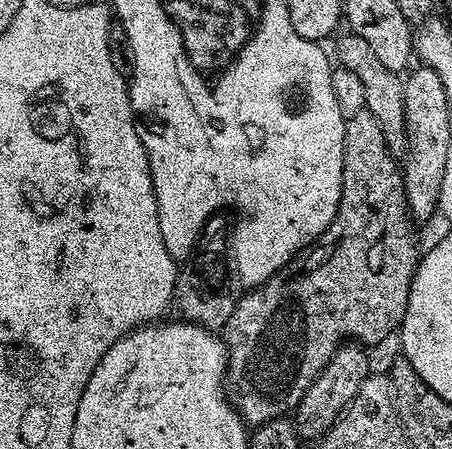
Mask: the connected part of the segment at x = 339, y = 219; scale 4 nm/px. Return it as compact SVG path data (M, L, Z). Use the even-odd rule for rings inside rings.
M363 109L362 111L358 111L358 115L354 115L353 117L347 118L344 123L344 154L342 155L342 195L340 196L340 206L338 207L338 211L334 215L334 219L330 223L330 227L323 233L320 238L318 238L314 244L308 246L307 249L304 250L303 253L293 257L292 262L288 264L288 268L281 269L279 271L273 272L272 278L268 280L266 283L262 283L261 285L257 285L254 289L249 289L243 295L244 298L239 298L236 301L236 306L234 307L234 315L230 315L230 319L224 324L222 330L222 340L224 343L225 349L228 351L228 372L226 374L226 392L228 394L228 400L231 401L232 406L236 408L236 412L240 414L241 419L246 422L249 426L255 427L257 425L264 425L268 421L274 420L276 417L288 417L289 414L295 410L296 405L302 399L302 395L306 395L306 391L310 387L310 383L316 378L322 370L326 367L326 363L332 358L334 355L334 351L338 346L345 344L346 339L351 339L353 342L359 343L365 347L373 347L372 345L376 345L379 341L384 341L388 336L395 334L397 330L399 330L400 324L402 323L402 319L406 315L406 303L408 302L408 296L410 295L410 285L412 280L414 279L414 275L416 274L416 265L419 264L422 249L419 249L416 246L416 237L412 234L412 225L413 222L410 220L410 214L408 212L408 204L406 203L406 195L404 194L404 174L402 172L401 166L398 164L397 158L391 153L388 149L388 144L386 143L386 139L382 135L382 127L378 123L378 119L374 119L374 115L370 115L367 109Z

